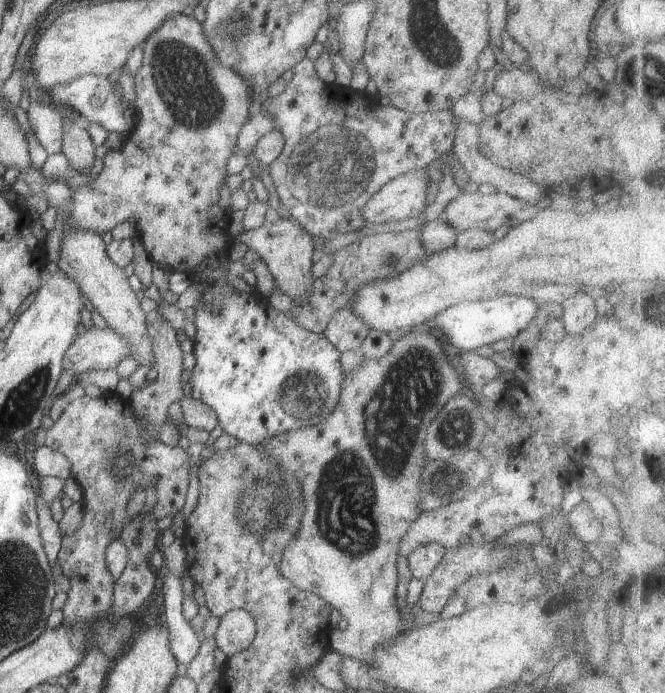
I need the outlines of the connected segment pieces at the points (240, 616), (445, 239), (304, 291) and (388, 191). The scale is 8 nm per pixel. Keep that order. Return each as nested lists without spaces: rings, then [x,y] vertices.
[[[234,609],[222,616],[216,630],[218,648],[227,657],[246,650],[256,636],[257,626],[254,617],[244,609]]]
[[[440,219],[424,223],[420,228],[417,228],[417,231],[426,254],[434,254],[434,252],[452,248],[455,246],[456,236],[459,233],[450,224],[446,224]]]
[[[280,218],[272,224],[264,223],[256,229],[243,231],[237,237],[231,237],[231,242],[244,242],[251,252],[258,254],[259,258],[266,262],[268,270],[271,271],[275,286],[278,286],[279,293],[286,294],[293,302],[304,300],[312,288],[311,268],[313,265],[312,256],[316,252],[319,241],[314,239],[304,226],[300,226],[294,218]]]
[[[426,169],[415,170],[390,180],[366,202],[362,218],[370,224],[406,220],[424,212],[430,176]]]

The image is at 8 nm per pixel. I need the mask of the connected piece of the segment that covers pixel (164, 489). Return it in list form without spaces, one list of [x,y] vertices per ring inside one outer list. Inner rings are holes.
[[[103,392],[99,399],[84,395],[82,398],[72,401],[64,410],[63,415],[52,424],[52,428],[49,430],[43,427],[38,428],[24,443],[29,450],[48,446],[48,448],[64,454],[72,466],[73,479],[80,484],[80,488],[84,492],[82,524],[72,536],[63,536],[62,546],[58,551],[57,562],[60,564],[64,576],[70,578],[70,590],[67,592],[67,600],[62,608],[63,624],[76,626],[76,624],[94,624],[96,620],[98,622],[106,620],[113,608],[112,597],[115,580],[108,570],[105,550],[113,540],[119,538],[124,526],[135,518],[130,517],[126,512],[126,505],[132,498],[133,491],[138,486],[147,487],[152,484],[158,494],[158,504],[154,506],[154,509],[145,509],[139,515],[151,513],[154,514],[154,518],[162,519],[168,514],[181,512],[188,492],[190,456],[178,445],[167,446],[160,440],[146,442],[146,438],[142,434],[142,422],[136,418],[127,399],[116,392]]]

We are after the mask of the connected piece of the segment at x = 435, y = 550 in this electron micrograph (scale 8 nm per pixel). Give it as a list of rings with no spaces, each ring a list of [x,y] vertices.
[[[440,543],[417,545],[411,549],[407,556],[411,576],[425,580],[432,571],[442,562],[448,548]]]

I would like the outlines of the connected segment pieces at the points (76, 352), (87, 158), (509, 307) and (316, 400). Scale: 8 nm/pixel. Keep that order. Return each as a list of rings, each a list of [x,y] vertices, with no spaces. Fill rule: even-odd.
[[[93,326],[76,334],[64,354],[64,370],[73,376],[92,370],[115,370],[126,356],[130,356],[128,338],[118,336],[111,328]]]
[[[63,117],[64,120],[64,140],[62,143],[62,150],[61,153],[66,156],[66,160],[70,163],[70,168],[77,173],[77,174],[88,174],[89,169],[94,165],[94,162],[96,161],[96,146],[94,143],[92,143],[92,139],[90,139],[90,136],[88,135],[88,131],[84,128],[80,128],[80,126],[77,126],[75,122],[71,122],[68,118]]]
[[[520,295],[498,296],[498,298],[482,300],[482,302],[461,302],[442,310],[430,320],[434,328],[440,330],[450,342],[451,349],[461,354],[470,354],[482,346],[490,346],[493,342],[514,338],[521,334],[534,321],[540,305],[531,297]]]
[[[238,291],[220,300],[220,314],[214,315],[212,304],[195,307],[196,336],[193,352],[196,358],[192,370],[192,398],[201,400],[214,410],[219,425],[236,441],[255,447],[276,434],[314,426],[334,410],[340,398],[340,386],[346,374],[340,364],[341,352],[321,334],[304,330],[288,313],[266,303],[261,294]]]

